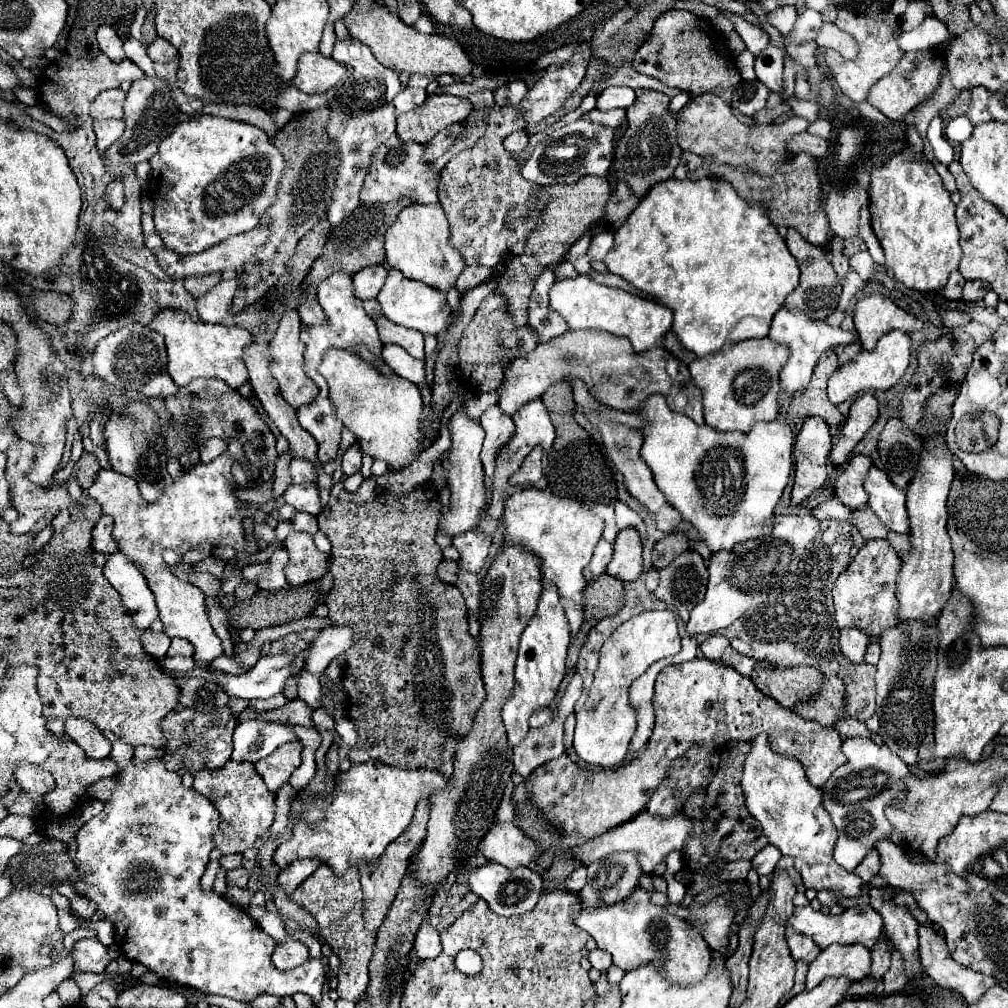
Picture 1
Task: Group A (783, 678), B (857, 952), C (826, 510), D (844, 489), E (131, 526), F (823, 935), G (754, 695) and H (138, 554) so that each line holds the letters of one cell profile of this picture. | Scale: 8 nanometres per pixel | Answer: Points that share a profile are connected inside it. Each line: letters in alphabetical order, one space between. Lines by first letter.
A
B
C
D
E H
F
G

